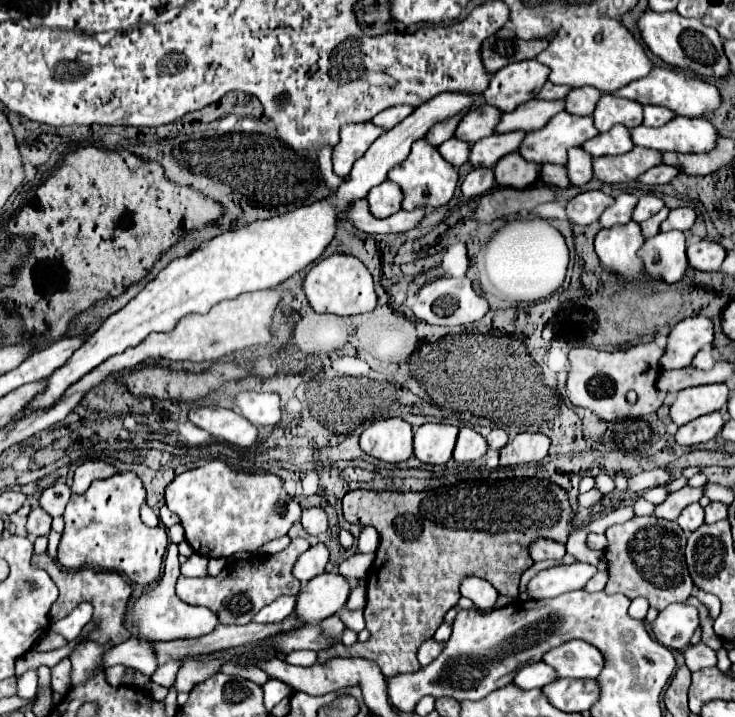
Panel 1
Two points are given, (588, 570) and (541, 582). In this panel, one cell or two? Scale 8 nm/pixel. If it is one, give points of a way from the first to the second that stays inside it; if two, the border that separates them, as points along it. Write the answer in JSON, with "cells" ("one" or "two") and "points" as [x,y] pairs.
{"cells":"one","points":[[564,577]]}

